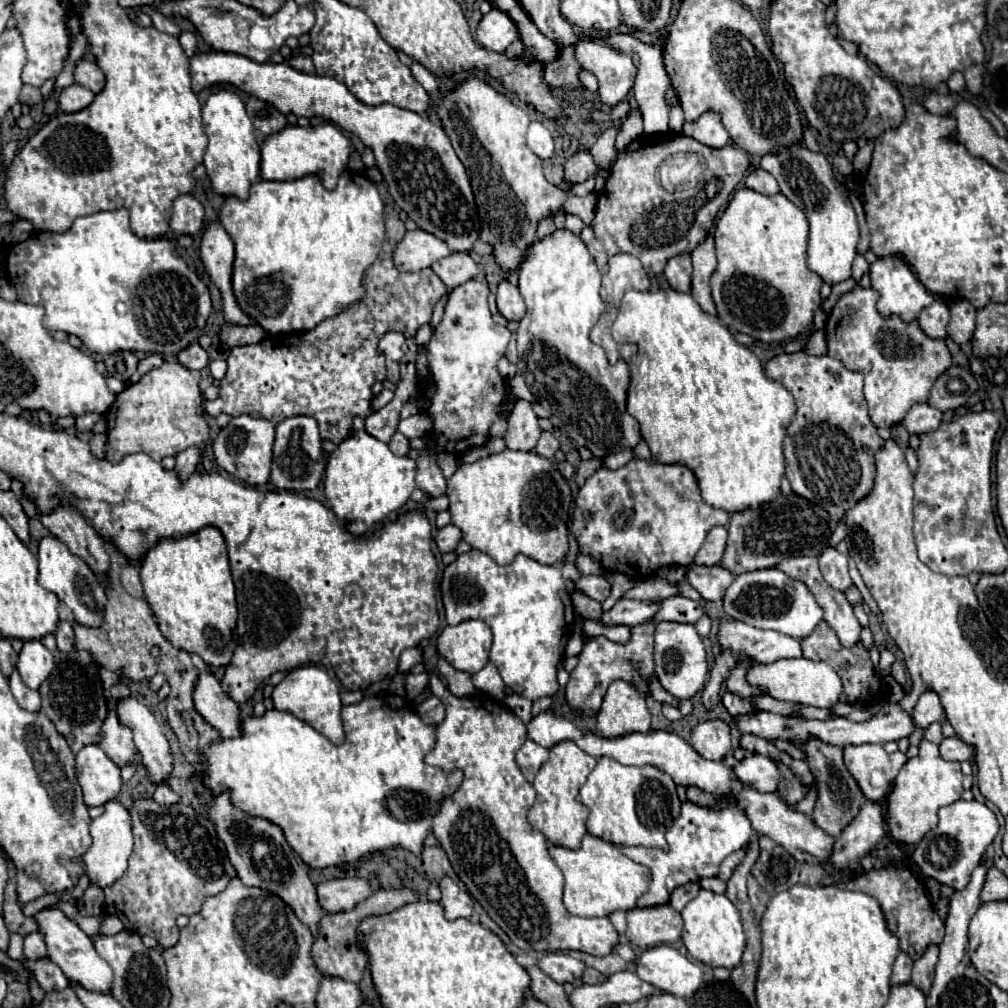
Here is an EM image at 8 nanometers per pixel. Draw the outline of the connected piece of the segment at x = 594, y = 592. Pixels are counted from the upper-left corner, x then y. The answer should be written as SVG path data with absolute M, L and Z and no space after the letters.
M583 575L577 583L575 583L575 587L579 589L579 591L583 591L585 595L589 595L591 599L595 599L595 601L599 601L599 603L603 603L607 597L609 597L609 591L611 591L611 587L609 587L609 581L605 579L605 577L601 577L601 575Z

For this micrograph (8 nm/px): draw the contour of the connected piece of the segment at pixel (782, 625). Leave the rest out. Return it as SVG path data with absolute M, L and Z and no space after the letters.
M763 569L737 575L723 595L723 611L743 623L755 625L759 629L773 629L795 639L807 637L823 619L823 611L815 603L809 589L779 569Z

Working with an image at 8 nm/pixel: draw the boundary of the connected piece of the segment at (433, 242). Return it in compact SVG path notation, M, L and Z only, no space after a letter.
M415 229L407 231L397 243L393 251L393 263L399 271L421 271L447 255L451 255L447 243L427 231Z

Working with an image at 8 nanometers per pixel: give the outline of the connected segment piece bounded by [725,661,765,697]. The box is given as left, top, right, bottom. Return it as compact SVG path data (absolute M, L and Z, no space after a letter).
M743 661L743 663L739 663L733 671L731 671L731 677L727 679L727 689L731 691L731 693L735 693L735 695L739 695L739 697L751 697L751 695L759 695L759 693L765 693L763 689L759 689L759 687L751 687L751 685L747 685L747 681L745 681L745 673L747 673L747 669L751 667L753 663L751 661Z

